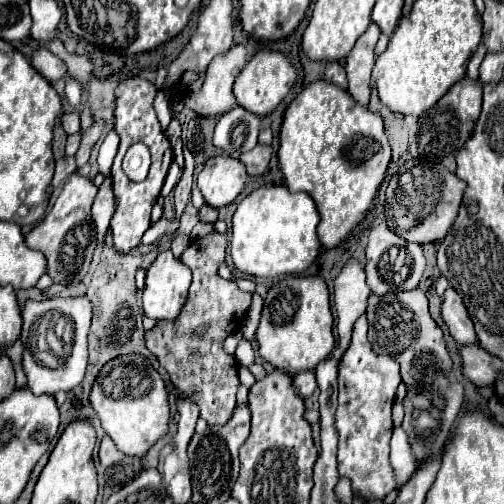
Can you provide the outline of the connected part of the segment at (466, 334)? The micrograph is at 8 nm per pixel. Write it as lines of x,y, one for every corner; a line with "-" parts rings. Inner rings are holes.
450,286
444,292
442,318
444,318
448,330
450,330
450,334
456,340
458,346
478,344
478,338
476,338
476,332
474,332
474,324
472,324
468,312
466,312
466,306
462,304
462,298

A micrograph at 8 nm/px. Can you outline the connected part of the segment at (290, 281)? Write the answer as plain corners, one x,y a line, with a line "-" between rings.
286,276
276,282
264,300
262,318
256,330
260,356
274,364
274,368
288,374
314,370
334,350
332,314
328,300
328,286
322,276

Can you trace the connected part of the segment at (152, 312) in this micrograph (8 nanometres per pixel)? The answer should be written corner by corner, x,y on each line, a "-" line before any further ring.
170,250
160,252
146,270
144,314
154,320
174,320
186,302
190,280
190,268
186,264
174,258

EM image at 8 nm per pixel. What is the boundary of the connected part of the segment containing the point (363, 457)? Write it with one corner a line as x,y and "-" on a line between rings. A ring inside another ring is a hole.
362,314
356,324
354,324
354,334
350,348
344,352
340,360
340,372
338,372
338,384
340,384
340,394
338,394
338,410
336,410
336,430
340,436
338,442
338,472
340,476
348,476
352,480
352,490
358,492
360,496
368,498
384,498
392,490
396,490
396,482
392,476
390,460
388,460
388,442
392,436
392,404
394,404
394,394
400,380
398,364
390,356
380,356
372,350
368,338
368,322
366,314

